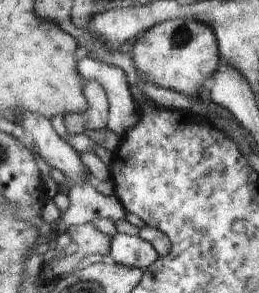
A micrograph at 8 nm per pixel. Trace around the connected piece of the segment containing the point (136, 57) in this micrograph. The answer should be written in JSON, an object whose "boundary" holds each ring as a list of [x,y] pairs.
{"boundary":[[[187,18],[167,20],[149,28],[128,48],[132,64],[143,81],[189,98],[194,98],[205,85],[209,85],[221,64],[220,47],[214,31],[203,22]]]}

